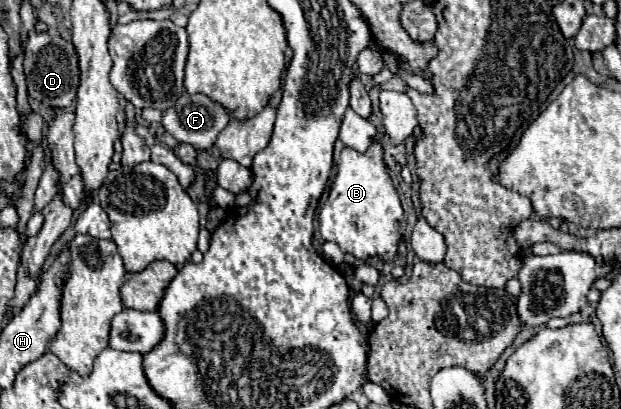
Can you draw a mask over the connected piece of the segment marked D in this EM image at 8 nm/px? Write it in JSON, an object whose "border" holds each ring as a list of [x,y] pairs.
{"border":[[[30,32],[28,40],[24,44],[24,74],[26,74],[26,82],[28,82],[28,94],[30,98],[48,104],[52,108],[66,108],[72,104],[72,100],[76,98],[76,88],[78,88],[78,58],[74,52],[74,46],[70,42],[66,42],[60,36],[50,36],[48,32]]]}

